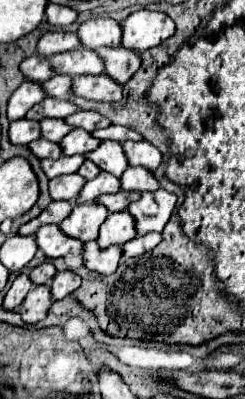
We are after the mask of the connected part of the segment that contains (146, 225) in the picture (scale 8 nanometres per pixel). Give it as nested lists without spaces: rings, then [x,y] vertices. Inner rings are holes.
[[[157,189],[153,193],[141,193],[139,201],[133,201],[127,211],[135,219],[135,231],[137,235],[145,235],[151,231],[161,233],[167,225],[173,209],[175,209],[177,197],[173,193],[167,193],[165,189]]]

